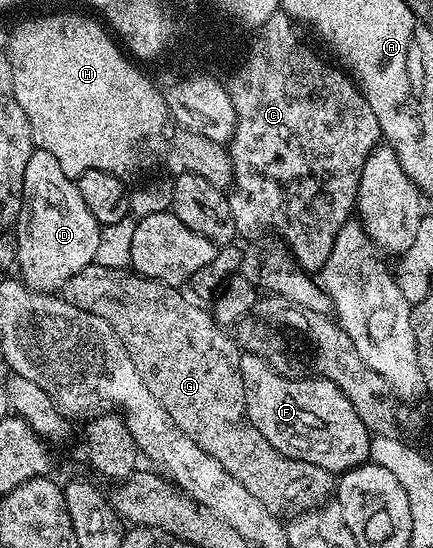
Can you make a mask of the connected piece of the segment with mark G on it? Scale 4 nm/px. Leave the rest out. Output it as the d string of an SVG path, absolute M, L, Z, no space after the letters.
M96 262L70 278L67 290L73 299L72 307L99 315L114 328L134 362L139 378L159 400L159 405L167 410L172 427L191 438L191 442L198 444L207 454L211 454L211 458L215 458L219 466L223 466L223 470L231 474L235 482L239 482L239 486L245 487L255 498L259 498L259 502L263 502L269 512L285 518L298 510L314 509L330 499L335 480L328 470L283 455L249 421L245 414L245 391L241 377L242 353L231 339L230 333L218 327L206 309L204 312L199 305L192 304L197 302L188 295L185 297L181 290L162 284L160 280L138 276L136 272L124 268L99 266Z

